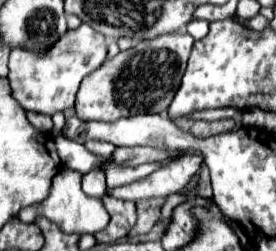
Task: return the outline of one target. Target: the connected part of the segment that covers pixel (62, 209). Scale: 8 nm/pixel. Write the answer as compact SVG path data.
M62 167L58 175L54 175L54 185L50 185L50 193L46 197L46 201L40 201L38 205L30 205L24 207L18 213L18 219L24 223L34 223L38 217L46 217L50 221L54 221L64 233L96 233L100 229L104 229L108 225L108 213L104 209L104 205L100 203L100 199L96 197L88 197L82 193L80 189L80 179L82 175L74 169Z

